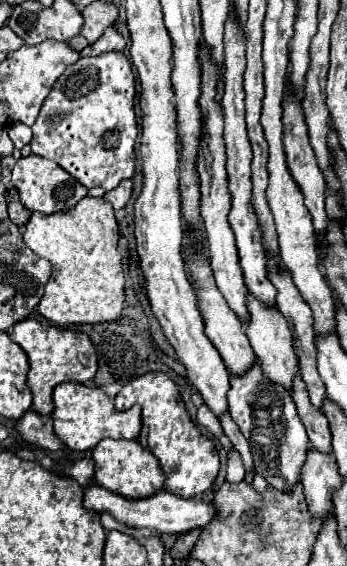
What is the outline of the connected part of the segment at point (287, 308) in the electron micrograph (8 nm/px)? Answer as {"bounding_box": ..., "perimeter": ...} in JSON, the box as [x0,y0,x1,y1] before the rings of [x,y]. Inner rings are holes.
{"bounding_box":[266,256,326,408],"perimeter":[[[268,256],[266,270],[268,270],[268,280],[270,280],[270,282],[274,284],[274,288],[278,290],[278,294],[276,294],[276,308],[286,316],[286,320],[288,320],[288,324],[290,324],[290,330],[292,330],[294,352],[296,352],[296,356],[298,356],[300,376],[302,376],[302,380],[304,380],[306,386],[308,386],[308,392],[310,392],[310,400],[312,400],[312,404],[314,404],[316,408],[320,408],[320,406],[322,406],[322,400],[326,398],[326,392],[324,392],[326,388],[324,388],[324,384],[322,384],[322,380],[320,380],[320,376],[318,376],[318,370],[316,370],[316,346],[314,346],[312,310],[310,310],[310,306],[302,300],[298,288],[294,286],[294,282],[292,282],[292,278],[290,278],[290,272],[288,272],[282,264],[274,262],[274,260]]]}

